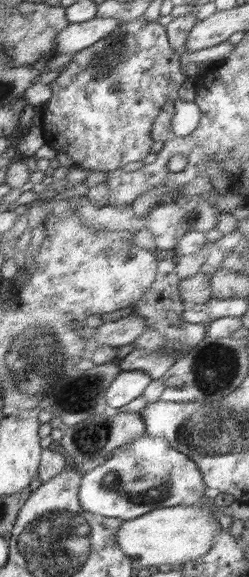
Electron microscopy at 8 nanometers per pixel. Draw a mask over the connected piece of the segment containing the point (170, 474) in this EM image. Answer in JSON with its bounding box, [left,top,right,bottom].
[79,435,233,528]

